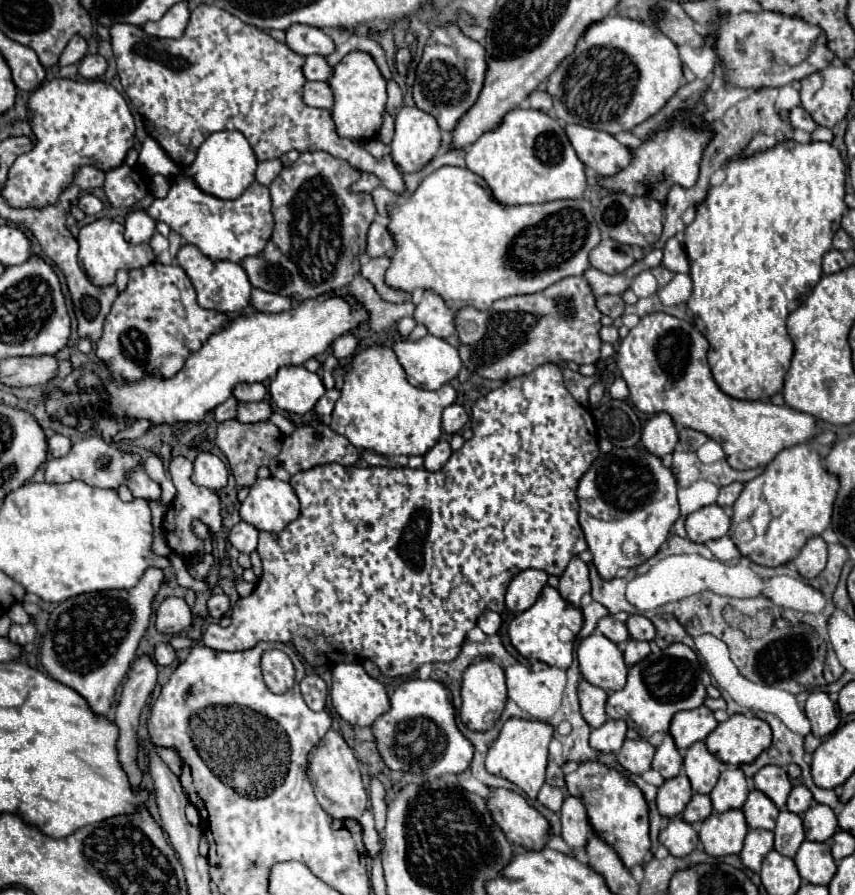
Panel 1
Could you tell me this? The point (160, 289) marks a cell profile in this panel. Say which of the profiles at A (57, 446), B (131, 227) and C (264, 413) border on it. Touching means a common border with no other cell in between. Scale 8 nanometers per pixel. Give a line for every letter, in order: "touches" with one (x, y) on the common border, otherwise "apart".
A: apart
B: apart
C: apart

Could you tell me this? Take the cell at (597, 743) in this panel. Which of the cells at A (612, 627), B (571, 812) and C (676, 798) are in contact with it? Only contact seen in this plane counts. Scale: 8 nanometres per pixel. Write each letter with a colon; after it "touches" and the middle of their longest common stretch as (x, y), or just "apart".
A: apart
B: apart
C: apart

